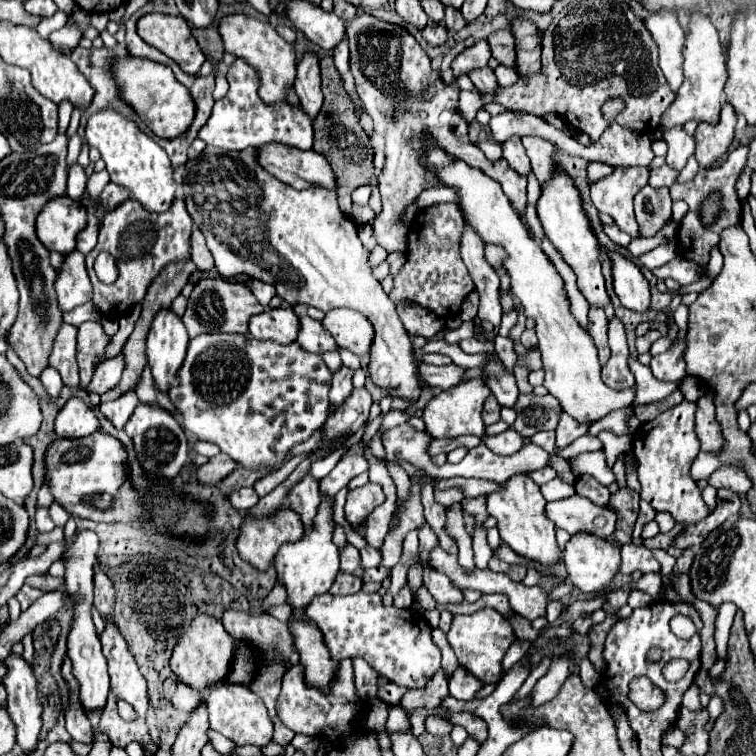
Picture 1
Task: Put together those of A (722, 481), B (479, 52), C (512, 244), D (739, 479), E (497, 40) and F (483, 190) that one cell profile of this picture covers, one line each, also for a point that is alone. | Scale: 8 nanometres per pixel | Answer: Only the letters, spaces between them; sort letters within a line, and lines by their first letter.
A D
B
C F
E

